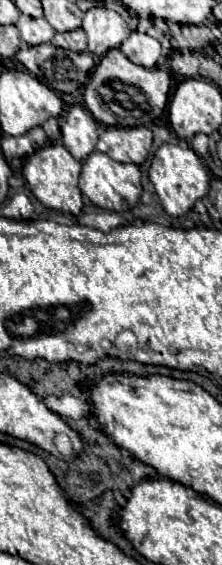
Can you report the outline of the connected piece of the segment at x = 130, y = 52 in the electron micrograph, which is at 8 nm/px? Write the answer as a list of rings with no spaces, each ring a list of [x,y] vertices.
[[[134,31],[120,47],[120,51],[136,65],[142,65],[142,67],[156,67],[158,59],[160,59],[160,43],[154,39],[154,37],[148,37],[148,35],[142,35],[138,31]]]

